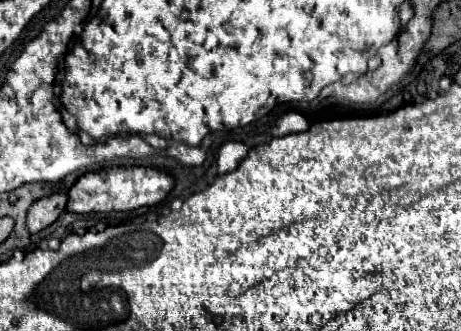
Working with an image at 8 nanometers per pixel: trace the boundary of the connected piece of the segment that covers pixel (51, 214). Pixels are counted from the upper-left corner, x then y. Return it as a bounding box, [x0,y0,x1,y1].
[28,193,68,233]

